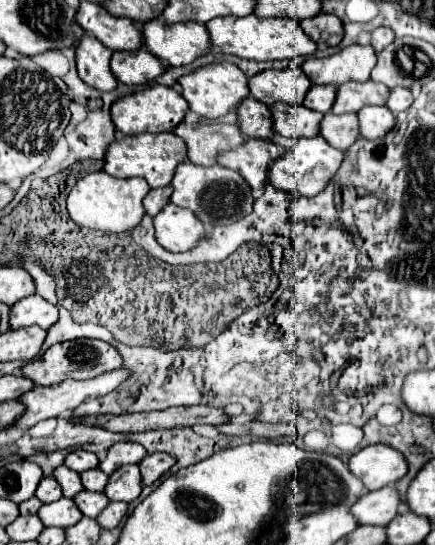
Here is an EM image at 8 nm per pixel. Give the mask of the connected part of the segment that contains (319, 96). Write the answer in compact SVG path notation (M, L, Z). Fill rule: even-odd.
M312 86L306 94L304 106L326 114L336 100L336 92L338 92L338 86Z

